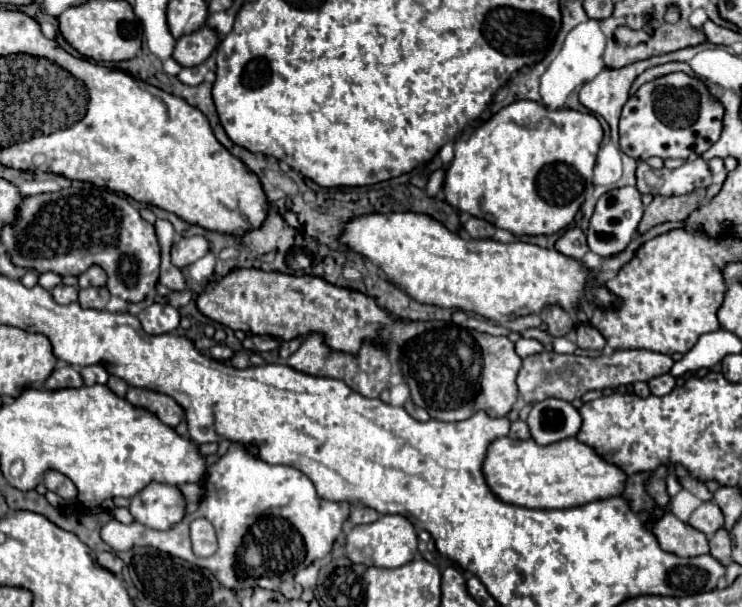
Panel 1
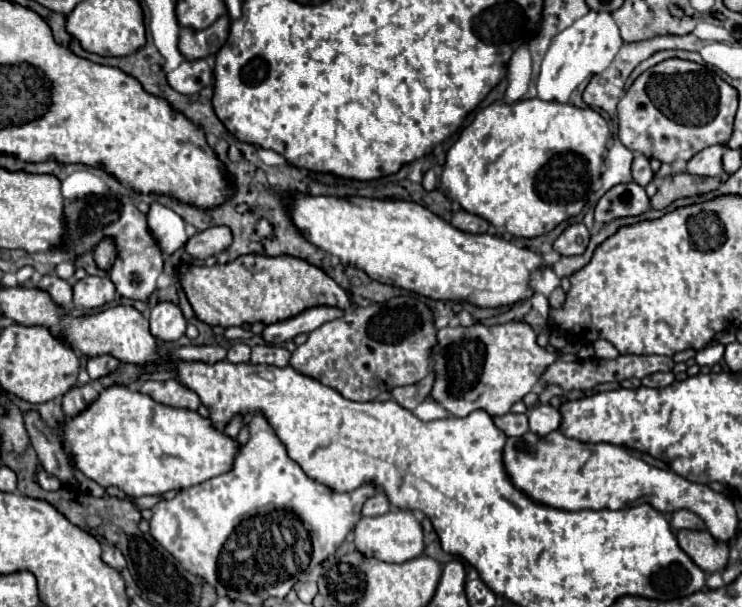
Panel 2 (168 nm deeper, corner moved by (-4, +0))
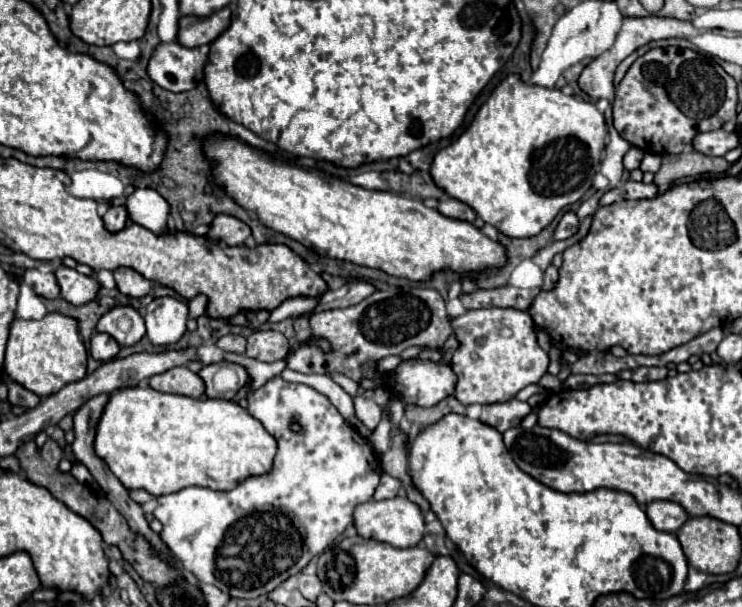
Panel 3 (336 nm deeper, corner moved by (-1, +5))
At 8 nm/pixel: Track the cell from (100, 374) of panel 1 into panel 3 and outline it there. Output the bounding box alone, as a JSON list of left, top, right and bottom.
[89,333,119,361]

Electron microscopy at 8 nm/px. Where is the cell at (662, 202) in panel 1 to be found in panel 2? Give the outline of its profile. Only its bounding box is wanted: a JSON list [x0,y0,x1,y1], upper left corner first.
[650,172,720,210]

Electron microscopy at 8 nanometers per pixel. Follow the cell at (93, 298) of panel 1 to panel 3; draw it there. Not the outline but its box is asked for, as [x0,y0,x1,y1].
[55,265,101,305]

